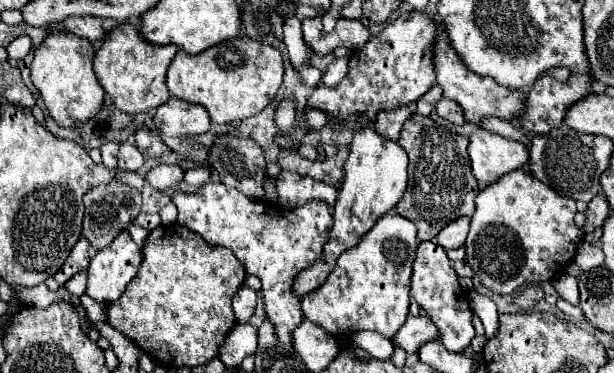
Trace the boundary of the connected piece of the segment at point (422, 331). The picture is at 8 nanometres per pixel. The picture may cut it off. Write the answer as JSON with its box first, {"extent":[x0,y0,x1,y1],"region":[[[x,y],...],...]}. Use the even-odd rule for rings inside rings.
{"extent":[394,315,440,353],"region":[[[408,315],[402,329],[396,333],[394,343],[404,347],[406,353],[416,353],[422,343],[438,339],[438,337],[440,337],[440,331],[428,315],[418,315],[418,317]]]}

